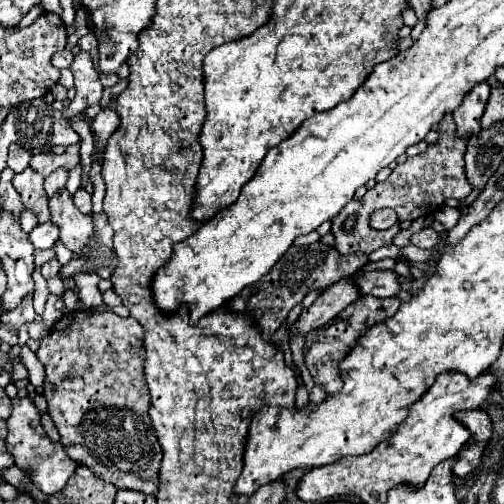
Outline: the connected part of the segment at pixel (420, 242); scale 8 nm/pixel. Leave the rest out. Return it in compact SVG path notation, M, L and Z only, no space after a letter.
M426 227L410 237L410 243L420 249L432 249L438 243L438 233L432 227Z

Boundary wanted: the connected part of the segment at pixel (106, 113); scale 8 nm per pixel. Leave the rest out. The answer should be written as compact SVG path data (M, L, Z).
M104 109L100 111L94 121L92 121L92 131L94 131L94 137L104 145L108 141L108 135L112 135L112 131L116 131L116 125L120 123L118 115L114 109Z

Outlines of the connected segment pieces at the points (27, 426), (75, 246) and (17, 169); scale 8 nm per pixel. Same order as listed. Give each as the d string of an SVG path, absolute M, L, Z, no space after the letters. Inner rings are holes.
M16 397L16 399L12 399L12 403L14 403L14 411L8 419L6 449L14 455L16 467L26 471L30 475L30 481L42 493L52 495L52 493L62 491L66 481L70 479L72 471L78 467L78 463L74 463L72 459L66 457L66 453L64 453L59 442L55 443L48 439L48 435L44 433L44 429L40 425L40 411L36 409L36 405L32 403L30 397Z
M66 187L58 189L48 201L50 201L50 215L52 215L50 221L60 227L60 241L72 253L80 251L80 247L88 243L94 231L92 217L76 209L76 205L72 203L72 195L66 191Z
M12 145L10 147L10 153L8 153L8 167L14 171L14 173L22 173L26 167L28 167L28 161L30 161L30 151L26 151L24 147L20 145Z

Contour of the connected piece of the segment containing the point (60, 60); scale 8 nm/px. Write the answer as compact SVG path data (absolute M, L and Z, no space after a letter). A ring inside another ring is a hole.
M64 49L62 53L56 53L56 55L52 57L52 65L54 65L56 69L66 69L66 67L72 65L72 59L74 59L72 51L70 51L70 49Z

